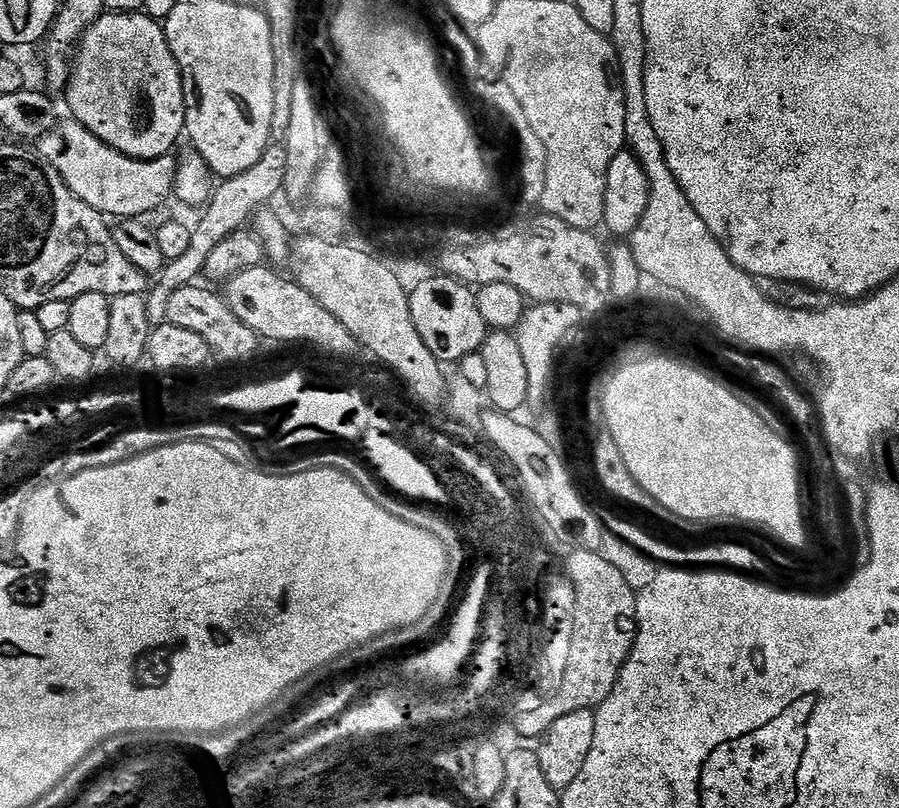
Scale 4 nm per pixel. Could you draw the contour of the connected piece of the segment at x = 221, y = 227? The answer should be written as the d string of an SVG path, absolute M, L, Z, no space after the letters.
M270 146L262 154L262 158L258 158L258 162L254 162L254 166L250 166L250 170L242 170L242 174L237 176L229 176L221 179L215 185L215 191L211 195L211 200L199 214L200 221L191 225L192 233L190 234L190 247L188 247L179 258L167 261L164 265L164 271L159 273L156 289L153 290L152 296L147 297L150 316L153 321L164 322L168 318L168 303L170 302L170 294L174 294L174 290L185 288L187 284L196 284L201 279L206 260L218 247L220 242L226 241L230 235L236 231L243 229L249 220L272 199L281 195L283 186L283 178L286 175L286 154L283 147Z

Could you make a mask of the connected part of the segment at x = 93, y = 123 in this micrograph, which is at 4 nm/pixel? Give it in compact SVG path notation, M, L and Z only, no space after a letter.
M105 11L87 28L74 52L67 96L71 119L86 126L106 146L135 160L169 155L180 136L182 140L185 135L184 79L180 67L166 42L163 27L143 11Z

